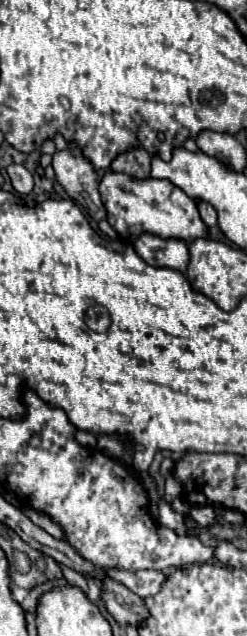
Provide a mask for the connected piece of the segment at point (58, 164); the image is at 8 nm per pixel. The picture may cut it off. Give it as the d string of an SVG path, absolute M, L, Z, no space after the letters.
M69 141L67 149L53 155L53 169L57 183L73 201L81 203L95 221L105 219L105 209L97 191L97 171L93 169L93 163L81 153L75 141Z

